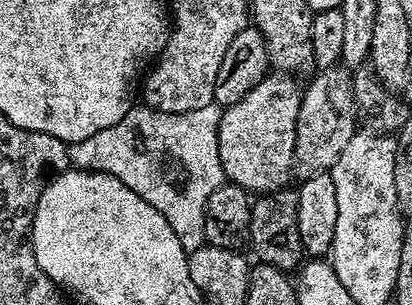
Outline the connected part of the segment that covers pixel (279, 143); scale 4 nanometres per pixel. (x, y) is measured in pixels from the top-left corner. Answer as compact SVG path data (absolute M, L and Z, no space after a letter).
M265 75L256 84L254 91L246 99L227 106L221 112L218 125L218 153L222 155L222 171L231 184L242 187L250 195L273 193L285 188L293 179L295 163L295 127L298 125L301 86L296 86L297 78L292 75Z

